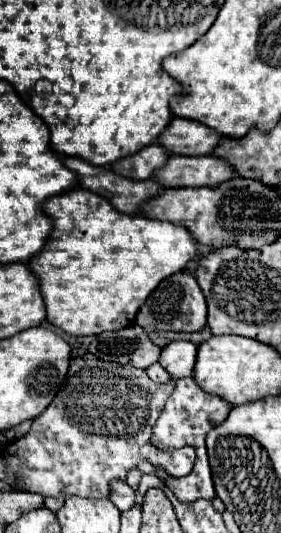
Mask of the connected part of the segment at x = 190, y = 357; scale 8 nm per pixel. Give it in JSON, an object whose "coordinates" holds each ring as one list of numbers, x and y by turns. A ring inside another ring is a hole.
{"coordinates":[[172,341,162,349,160,365,174,377,192,377,196,363,196,345,190,341]]}

